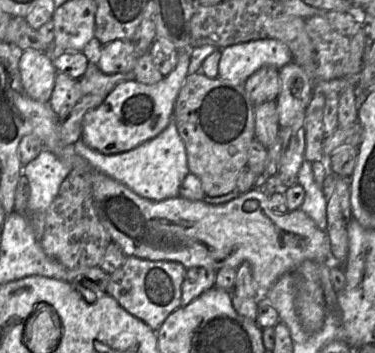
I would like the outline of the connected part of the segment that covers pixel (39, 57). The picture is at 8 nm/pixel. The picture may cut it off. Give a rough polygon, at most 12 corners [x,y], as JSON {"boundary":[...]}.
{"boundary":[[44,51],[19,57],[26,95],[47,103],[58,73]]}

